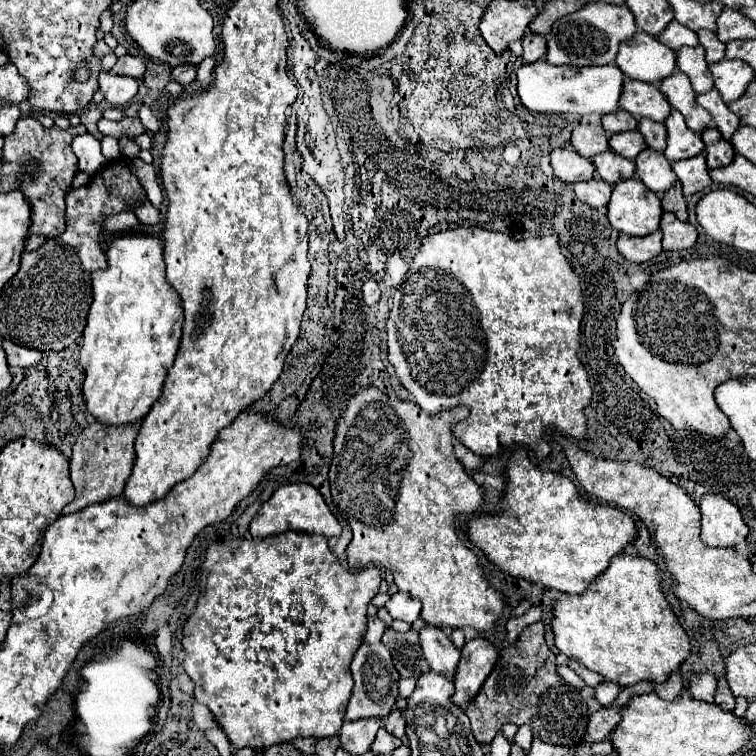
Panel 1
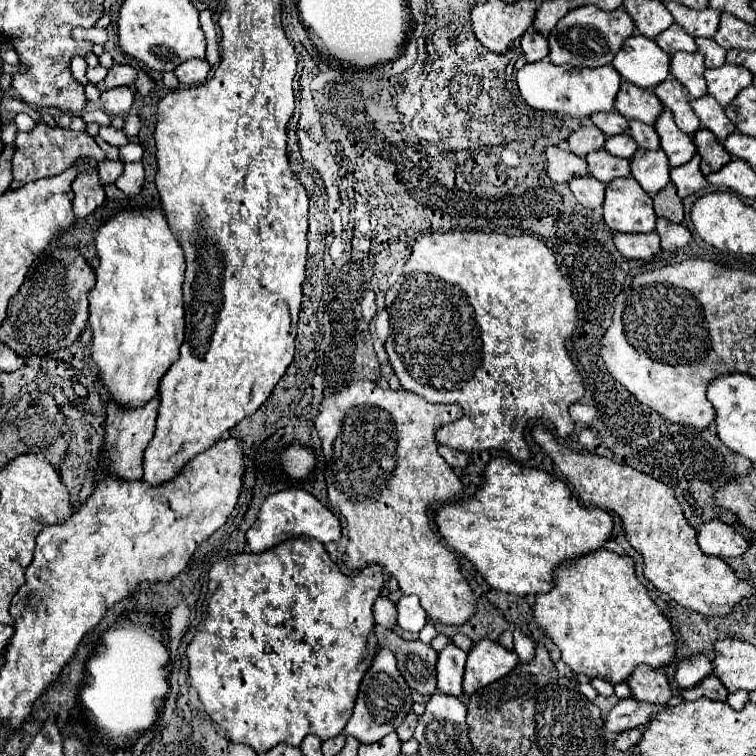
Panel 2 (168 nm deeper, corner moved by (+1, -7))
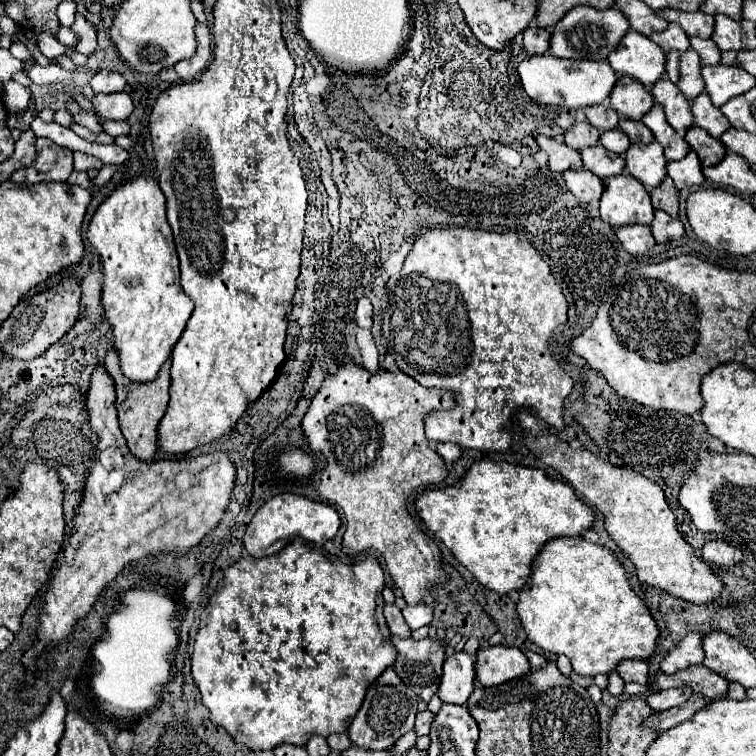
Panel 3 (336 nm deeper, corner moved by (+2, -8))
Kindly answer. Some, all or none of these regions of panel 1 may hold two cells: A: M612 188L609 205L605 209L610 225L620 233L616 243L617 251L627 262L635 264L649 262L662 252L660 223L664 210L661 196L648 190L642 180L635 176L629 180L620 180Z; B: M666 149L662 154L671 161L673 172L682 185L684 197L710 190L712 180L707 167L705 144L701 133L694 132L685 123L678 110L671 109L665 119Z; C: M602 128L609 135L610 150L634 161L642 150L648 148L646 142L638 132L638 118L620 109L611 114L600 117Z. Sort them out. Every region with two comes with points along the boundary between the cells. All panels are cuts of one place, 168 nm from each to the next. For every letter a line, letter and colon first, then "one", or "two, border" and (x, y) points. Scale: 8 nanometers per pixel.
A: two, border (659, 230), (657, 229), (643, 236), (620, 234)
B: two, border (704, 151), (687, 157), (671, 162)
C: two, border (636, 130), (633, 129), (609, 136)

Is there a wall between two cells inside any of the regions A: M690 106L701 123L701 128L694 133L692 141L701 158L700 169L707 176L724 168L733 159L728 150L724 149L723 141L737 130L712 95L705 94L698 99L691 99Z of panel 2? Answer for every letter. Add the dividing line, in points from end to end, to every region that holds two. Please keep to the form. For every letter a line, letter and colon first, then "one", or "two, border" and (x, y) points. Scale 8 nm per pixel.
A: two, border (701, 128), (707, 128), (722, 143)

